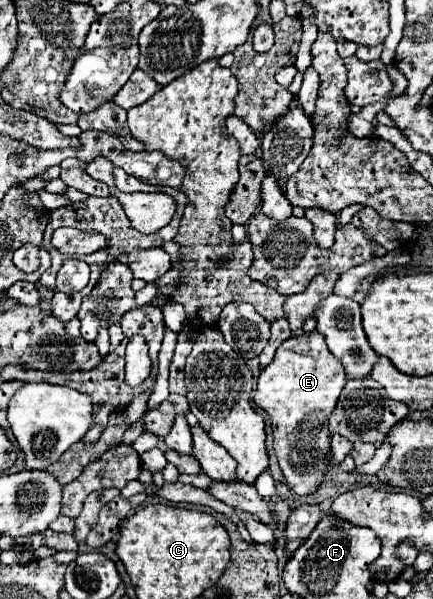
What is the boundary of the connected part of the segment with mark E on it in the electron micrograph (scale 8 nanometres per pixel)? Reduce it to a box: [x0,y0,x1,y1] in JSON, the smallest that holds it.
[253,332,347,496]

